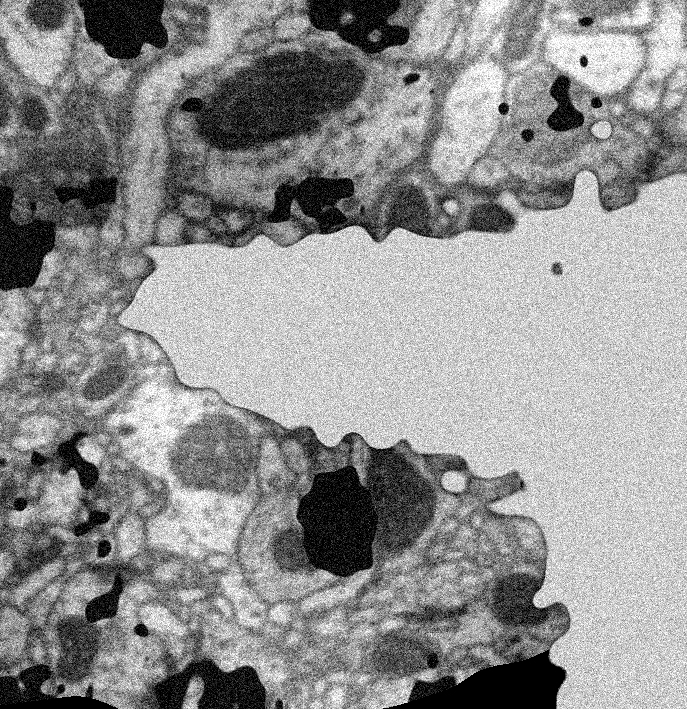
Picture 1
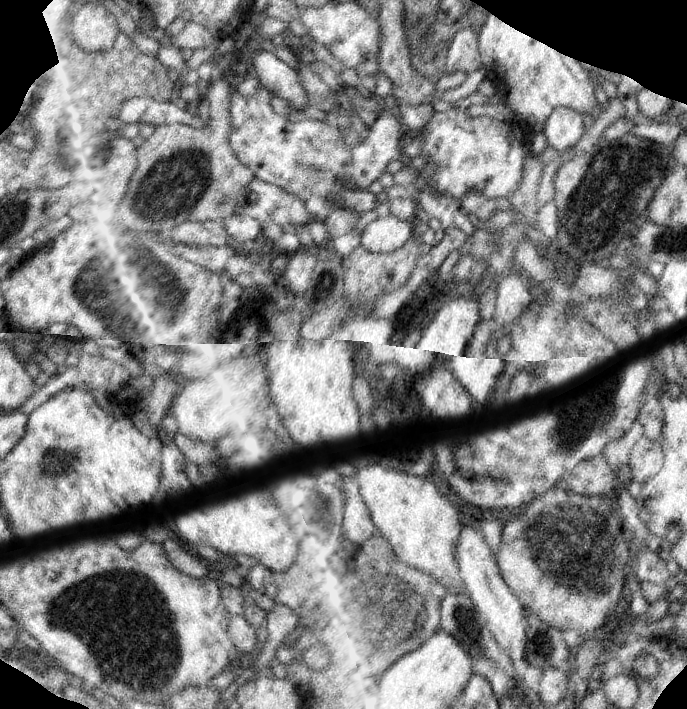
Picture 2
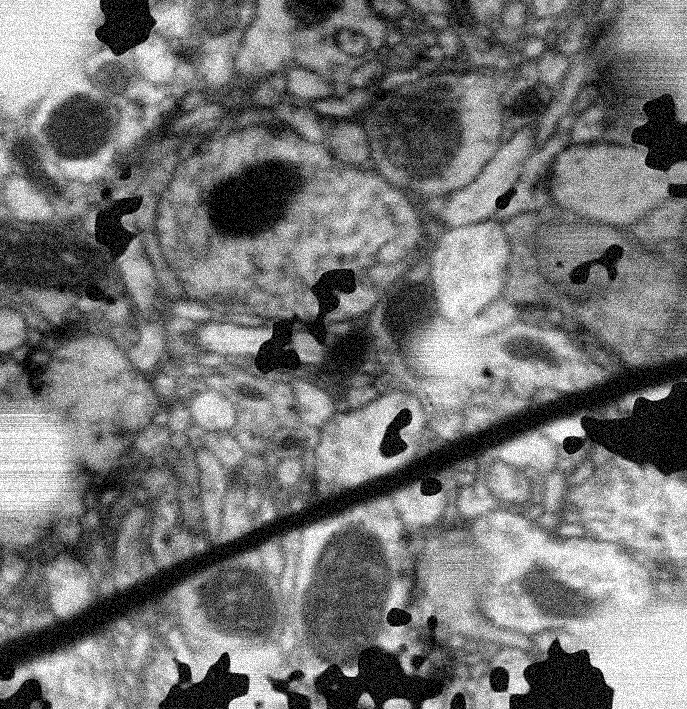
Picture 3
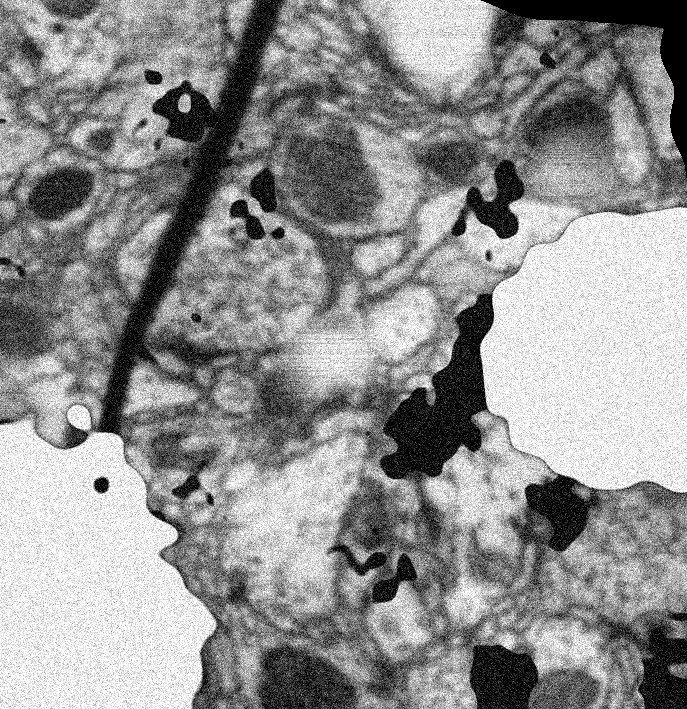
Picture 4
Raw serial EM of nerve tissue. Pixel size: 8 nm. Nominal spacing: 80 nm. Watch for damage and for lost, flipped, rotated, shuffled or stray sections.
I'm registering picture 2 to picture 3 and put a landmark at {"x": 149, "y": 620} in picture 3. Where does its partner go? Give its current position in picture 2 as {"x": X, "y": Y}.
{"x": 199, "y": 90}

